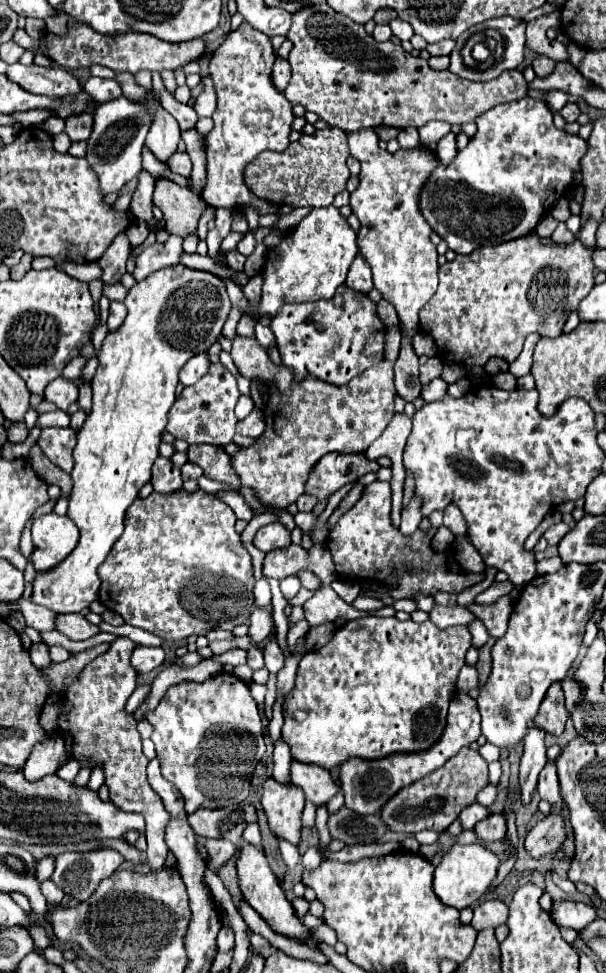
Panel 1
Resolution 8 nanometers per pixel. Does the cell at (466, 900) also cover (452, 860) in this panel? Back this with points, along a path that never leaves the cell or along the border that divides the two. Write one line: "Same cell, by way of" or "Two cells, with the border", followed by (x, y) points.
Same cell, by way of (462, 898)

